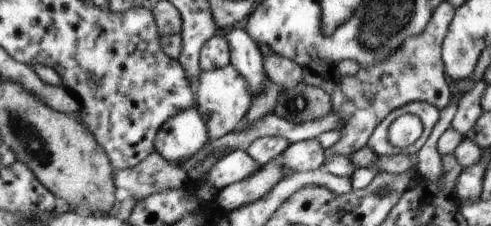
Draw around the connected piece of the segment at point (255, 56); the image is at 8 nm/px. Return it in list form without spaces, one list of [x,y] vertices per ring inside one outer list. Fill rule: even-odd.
[[[240,25],[224,33],[227,43],[229,62],[247,81],[248,91],[253,96],[260,91],[266,77],[262,67],[262,55],[249,35]]]

